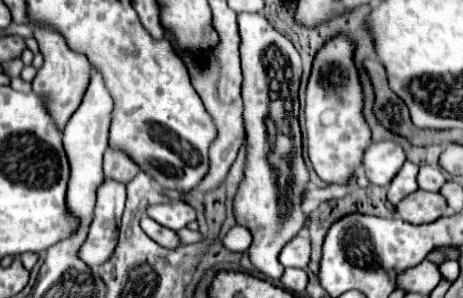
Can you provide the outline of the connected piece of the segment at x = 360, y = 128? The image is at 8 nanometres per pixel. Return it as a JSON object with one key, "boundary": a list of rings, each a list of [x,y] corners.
{"boundary":[[[348,33],[326,39],[314,55],[312,73],[306,85],[304,119],[308,131],[308,157],[318,177],[326,183],[346,183],[362,165],[364,151],[372,139],[370,125],[364,117],[364,89],[354,53],[356,41]]]}

